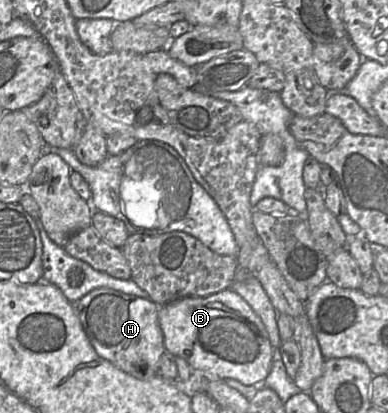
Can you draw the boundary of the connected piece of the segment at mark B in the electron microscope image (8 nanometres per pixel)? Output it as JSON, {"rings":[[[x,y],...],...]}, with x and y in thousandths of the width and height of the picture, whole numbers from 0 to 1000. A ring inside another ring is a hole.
{"rings":[[[595,697],[531,719],[474,719],[410,738],[407,777],[423,814],[425,847],[477,869],[500,896],[570,918],[606,918],[629,932],[675,932],[696,901],[706,843],[680,785],[647,741]]]}

